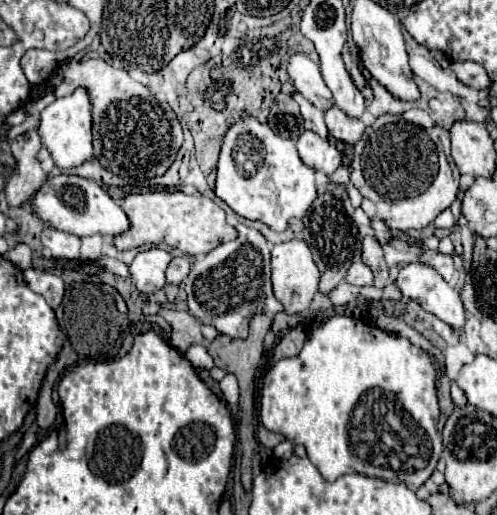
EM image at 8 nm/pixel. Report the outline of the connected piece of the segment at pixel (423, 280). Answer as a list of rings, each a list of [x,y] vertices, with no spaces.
[[[415,261],[399,271],[397,283],[403,297],[417,301],[421,309],[451,325],[455,333],[463,329],[465,309],[461,297],[437,271]]]

